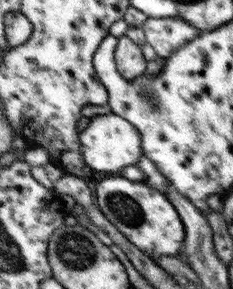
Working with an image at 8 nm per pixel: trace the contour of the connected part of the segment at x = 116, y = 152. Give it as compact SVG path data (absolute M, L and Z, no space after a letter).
M113 112L85 121L80 130L80 141L85 165L102 173L118 175L125 167L138 163L143 154L140 132L129 121Z

